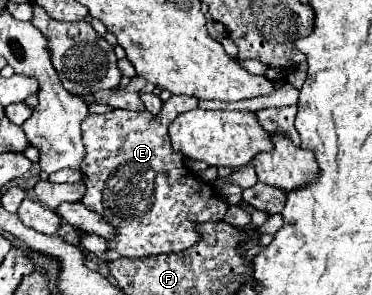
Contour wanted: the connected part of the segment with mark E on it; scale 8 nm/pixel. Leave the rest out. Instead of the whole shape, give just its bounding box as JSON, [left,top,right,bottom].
[81,96,227,256]

